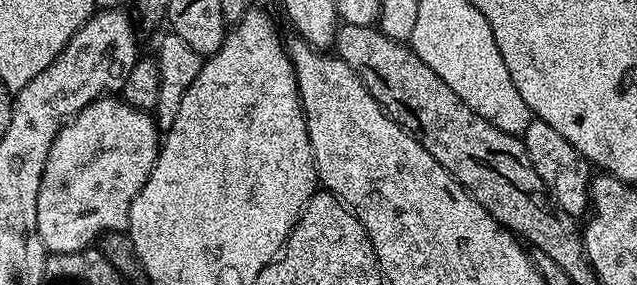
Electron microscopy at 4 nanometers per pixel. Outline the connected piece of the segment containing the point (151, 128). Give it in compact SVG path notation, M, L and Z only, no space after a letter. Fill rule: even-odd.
M117 96L97 98L87 108L83 108L75 115L64 128L57 133L51 144L51 152L47 152L47 164L43 168L43 180L39 184L39 204L37 205L37 231L43 240L46 251L49 254L70 254L76 250L84 250L92 247L100 239L101 235L108 234L111 230L128 231L129 213L135 196L147 184L147 176L151 176L151 168L155 168L157 151L159 149L159 127L154 115L148 110L135 108L130 102Z

